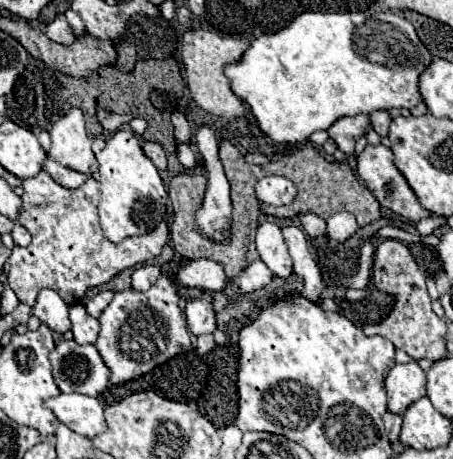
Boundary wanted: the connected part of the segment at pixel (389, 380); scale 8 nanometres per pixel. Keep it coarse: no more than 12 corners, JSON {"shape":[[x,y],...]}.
{"shape":[[416,361],[396,363],[384,385],[388,411],[402,415],[426,395]]}

